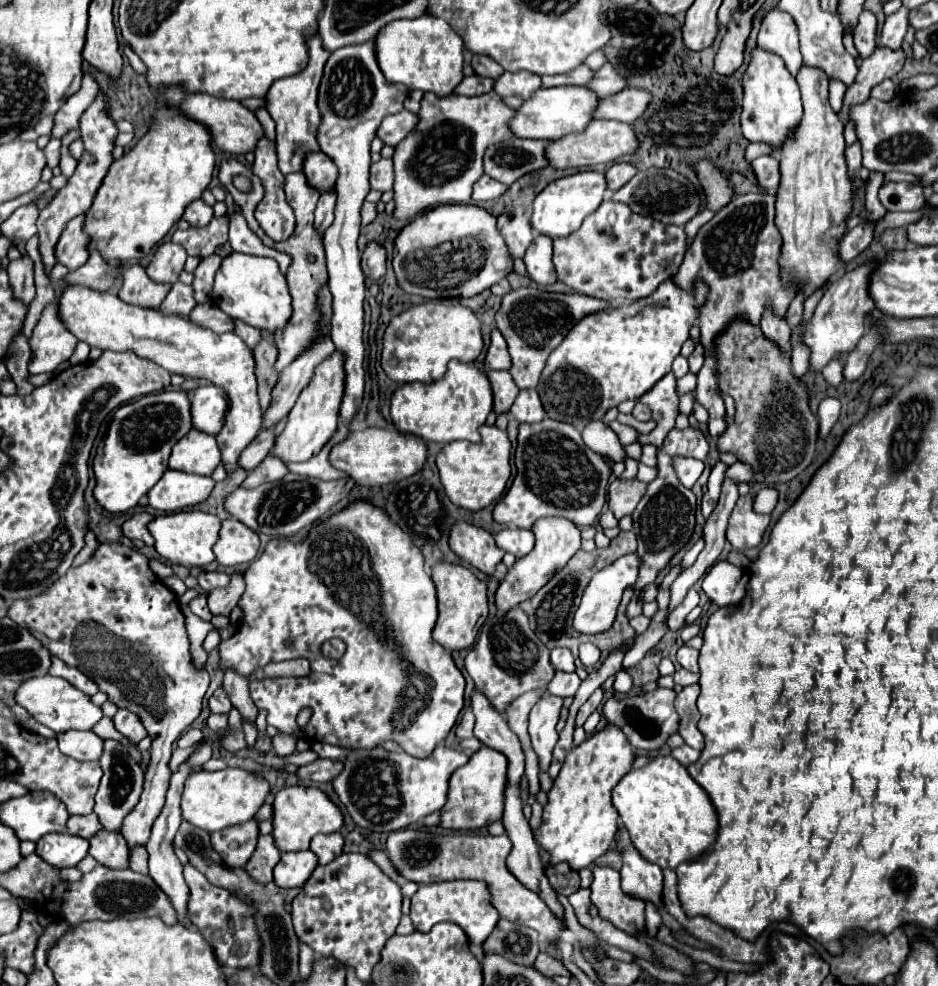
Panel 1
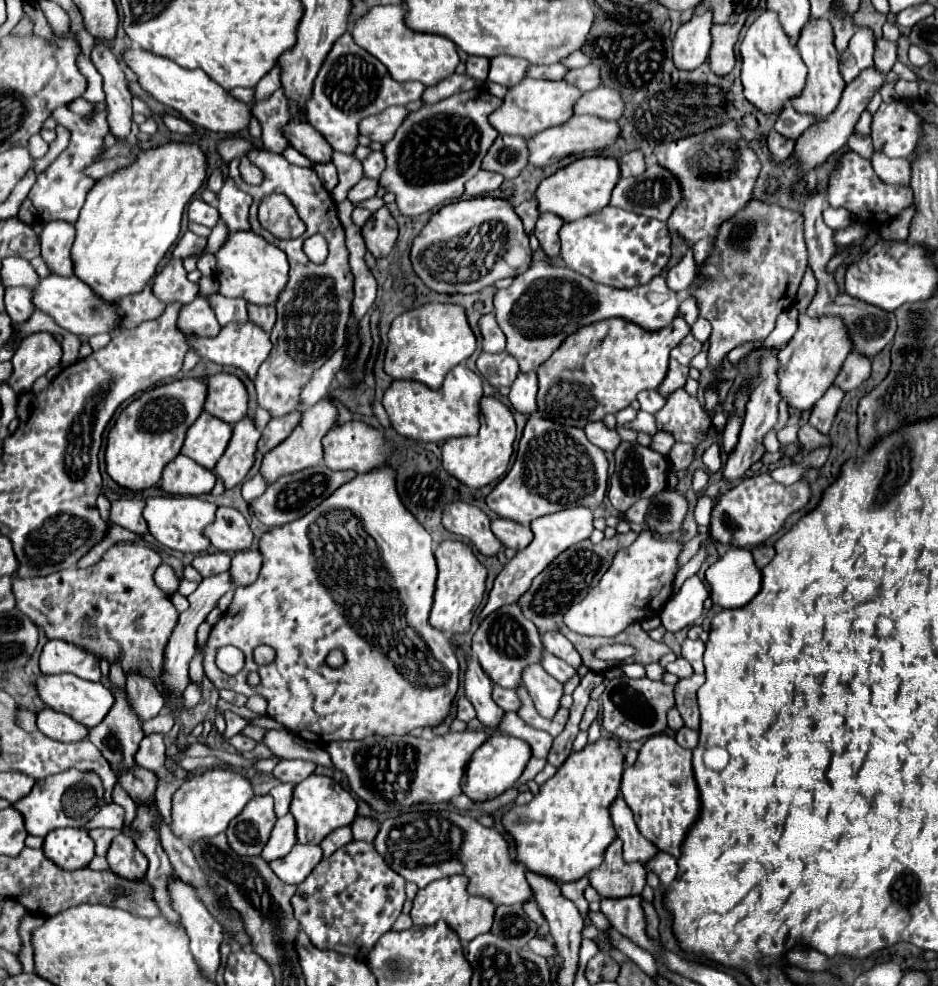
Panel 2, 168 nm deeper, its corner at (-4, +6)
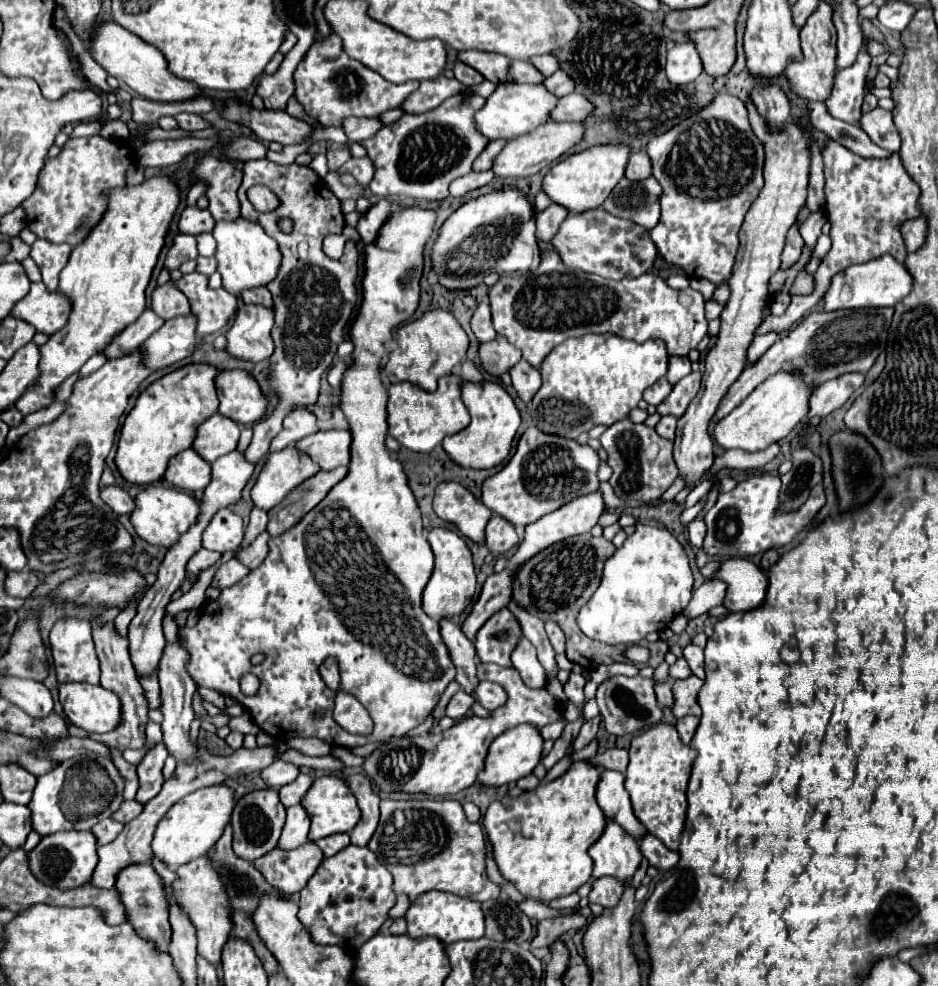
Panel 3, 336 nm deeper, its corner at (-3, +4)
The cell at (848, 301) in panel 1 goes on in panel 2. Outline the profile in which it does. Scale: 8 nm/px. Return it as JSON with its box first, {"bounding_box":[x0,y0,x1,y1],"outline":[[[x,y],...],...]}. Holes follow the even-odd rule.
{"bounding_box":[779,313,851,411],"outline":[[[805,313],[799,315],[799,329],[789,341],[785,349],[779,351],[779,395],[787,407],[797,411],[809,411],[833,385],[845,357],[851,351],[851,341],[847,337],[845,325],[839,317],[807,317]]]}

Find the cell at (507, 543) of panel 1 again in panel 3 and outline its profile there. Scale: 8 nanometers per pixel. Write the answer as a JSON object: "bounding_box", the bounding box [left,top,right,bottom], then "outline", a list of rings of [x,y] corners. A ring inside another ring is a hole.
{"bounding_box":[486,515,520,555],"outline":[[[492,515],[486,527],[486,547],[494,555],[502,555],[508,553],[510,549],[516,549],[518,545],[520,545],[520,535],[514,529],[514,525],[498,515]]]}

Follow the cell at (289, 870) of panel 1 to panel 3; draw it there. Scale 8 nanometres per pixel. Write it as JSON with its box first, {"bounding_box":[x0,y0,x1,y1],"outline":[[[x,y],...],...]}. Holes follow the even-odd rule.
{"bounding_box":[254,843,324,893],"outline":[[[304,843],[292,851],[272,849],[268,855],[254,861],[266,881],[282,893],[298,893],[306,887],[324,855],[316,843]]]}

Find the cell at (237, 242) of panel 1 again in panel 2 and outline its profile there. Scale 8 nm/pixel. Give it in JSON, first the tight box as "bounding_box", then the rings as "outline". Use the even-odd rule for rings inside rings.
{"bounding_box":[217,177,251,231],"outline":[[[227,177],[221,191],[217,193],[217,211],[229,231],[249,231],[249,205],[251,197],[237,189]]]}

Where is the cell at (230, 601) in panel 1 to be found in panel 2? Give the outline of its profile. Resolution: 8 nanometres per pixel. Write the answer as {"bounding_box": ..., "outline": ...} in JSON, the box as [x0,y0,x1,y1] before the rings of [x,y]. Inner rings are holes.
{"bounding_box":[231,549,261,585],"outline":[[[247,549],[231,557],[231,577],[233,585],[251,585],[261,569],[261,553],[257,549]]]}

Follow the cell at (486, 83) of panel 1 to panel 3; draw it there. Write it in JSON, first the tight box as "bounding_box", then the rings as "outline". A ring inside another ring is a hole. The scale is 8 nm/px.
{"bounding_box":[402,75,464,113],"outline":[[[440,75],[438,79],[432,81],[420,81],[420,87],[406,99],[402,109],[406,113],[424,113],[434,107],[438,107],[444,99],[462,93],[464,85],[456,79],[448,79]]]}

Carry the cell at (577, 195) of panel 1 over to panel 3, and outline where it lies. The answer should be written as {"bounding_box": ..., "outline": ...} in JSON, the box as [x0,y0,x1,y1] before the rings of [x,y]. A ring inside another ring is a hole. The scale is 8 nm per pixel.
{"bounding_box":[542,145,630,213],"outline":[[[624,145],[590,147],[586,151],[574,153],[568,159],[554,165],[546,173],[546,177],[542,181],[542,191],[550,197],[552,203],[558,203],[572,213],[584,213],[588,209],[596,209],[608,199],[612,189],[624,177],[628,155],[630,155],[630,151]]]}

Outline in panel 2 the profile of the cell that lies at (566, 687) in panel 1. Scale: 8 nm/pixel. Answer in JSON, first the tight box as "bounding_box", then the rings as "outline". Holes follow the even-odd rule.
{"bounding_box":[541,649,575,683],"outline":[[[543,649],[543,657],[541,657],[541,665],[545,667],[545,671],[555,677],[557,681],[565,683],[569,677],[575,675],[575,669],[571,665],[567,665],[565,661],[561,661],[559,657],[555,657],[553,653],[549,653],[547,649]]]}

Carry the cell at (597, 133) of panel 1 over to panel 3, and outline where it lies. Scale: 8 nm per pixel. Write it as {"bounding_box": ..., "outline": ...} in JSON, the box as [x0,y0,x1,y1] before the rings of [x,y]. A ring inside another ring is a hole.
{"bounding_box":[492,121,584,177],"outline":[[[548,121],[540,127],[536,127],[536,131],[520,135],[512,141],[506,143],[506,147],[502,149],[502,153],[496,157],[496,163],[492,167],[492,171],[498,177],[528,177],[528,175],[536,175],[538,169],[550,165],[552,161],[556,161],[558,157],[562,157],[566,151],[570,151],[574,145],[578,145],[584,137],[584,123],[564,123],[564,121]]]}

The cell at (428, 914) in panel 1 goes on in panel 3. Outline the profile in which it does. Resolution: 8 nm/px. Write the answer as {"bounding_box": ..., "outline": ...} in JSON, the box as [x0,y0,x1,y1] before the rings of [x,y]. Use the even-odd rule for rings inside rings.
{"bounding_box":[406,891,484,945],"outline":[[[428,891],[416,899],[406,911],[408,935],[410,937],[438,937],[444,945],[464,941],[464,939],[480,939],[484,935],[484,913],[478,901],[462,899],[458,895],[450,895],[446,891]]]}

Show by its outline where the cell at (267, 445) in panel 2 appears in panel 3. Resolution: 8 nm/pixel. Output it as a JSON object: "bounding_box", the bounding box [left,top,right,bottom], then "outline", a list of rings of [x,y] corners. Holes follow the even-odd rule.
{"bounding_box":[270,407,318,451],"outline":[[[298,407],[296,411],[288,413],[286,419],[284,419],[284,427],[282,431],[276,435],[276,439],[272,441],[270,445],[270,451],[280,451],[284,447],[290,447],[294,443],[298,443],[300,439],[316,433],[318,427],[316,427],[316,417],[304,409],[304,407]]]}

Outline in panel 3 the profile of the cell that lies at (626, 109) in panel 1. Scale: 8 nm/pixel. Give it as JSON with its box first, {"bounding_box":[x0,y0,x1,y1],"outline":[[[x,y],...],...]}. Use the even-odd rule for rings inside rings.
{"bounding_box":[552,93,594,121],"outline":[[[572,93],[566,97],[560,97],[556,111],[552,111],[554,121],[584,121],[594,111],[592,101],[588,101],[580,93]]]}

